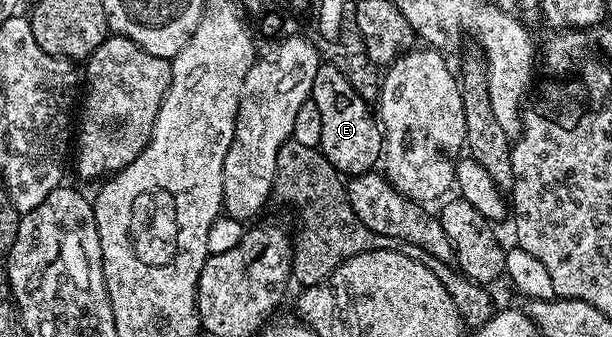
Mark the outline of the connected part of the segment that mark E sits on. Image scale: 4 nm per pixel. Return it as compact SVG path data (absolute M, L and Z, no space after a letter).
M321 62L314 77L310 98L318 105L322 116L322 137L319 143L320 152L334 165L341 176L355 177L369 174L372 167L381 162L384 150L385 132L377 116L370 108L369 100L363 99L346 76L332 63Z

